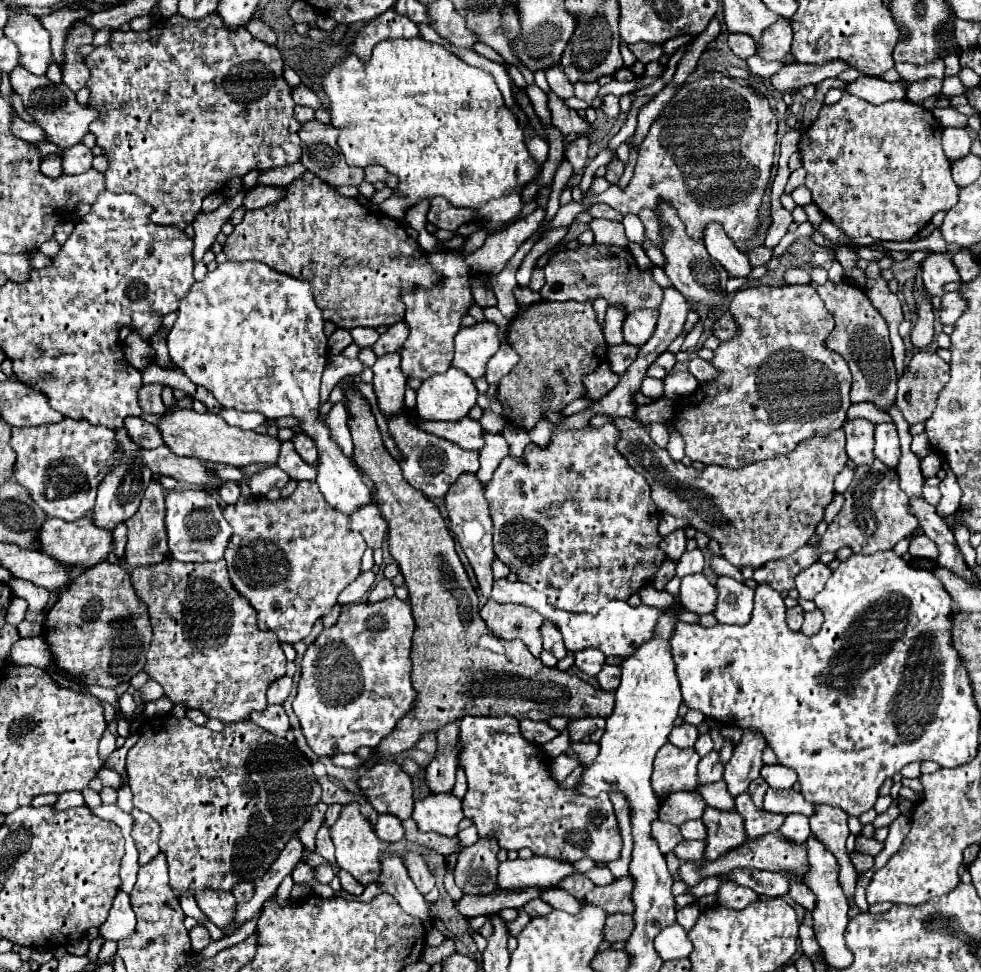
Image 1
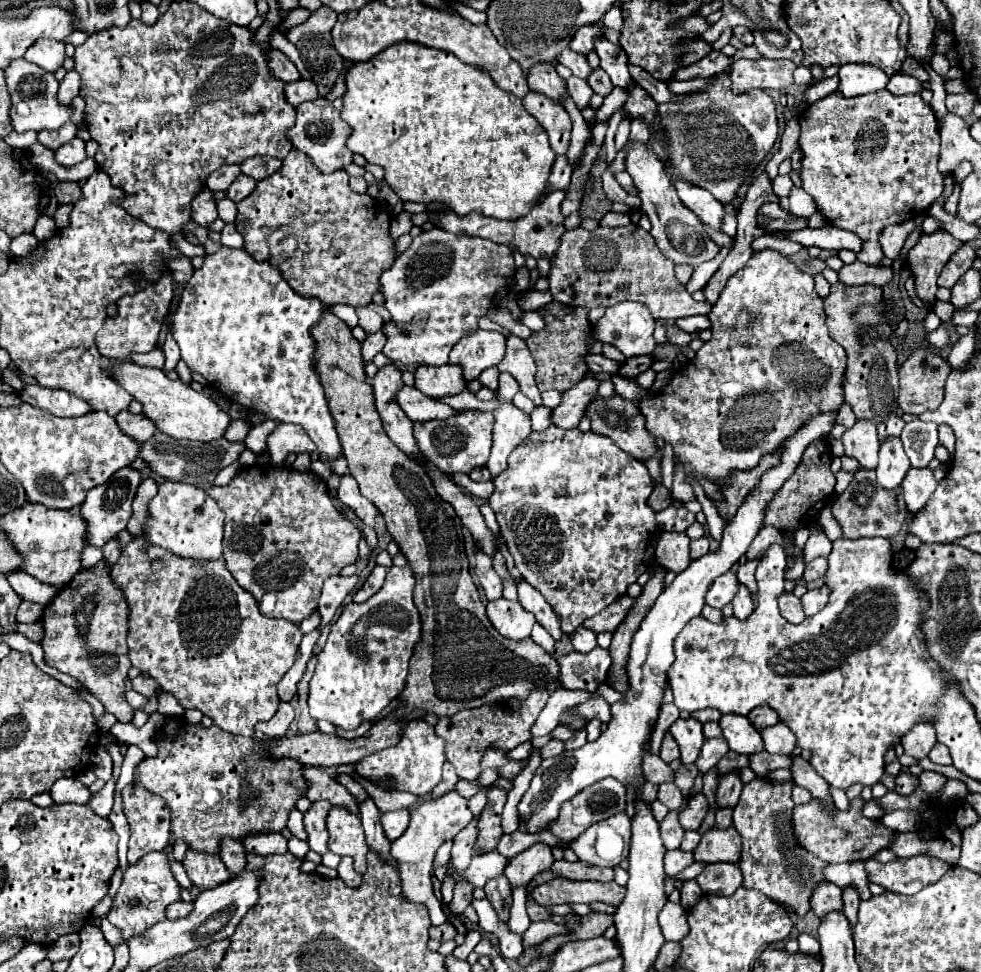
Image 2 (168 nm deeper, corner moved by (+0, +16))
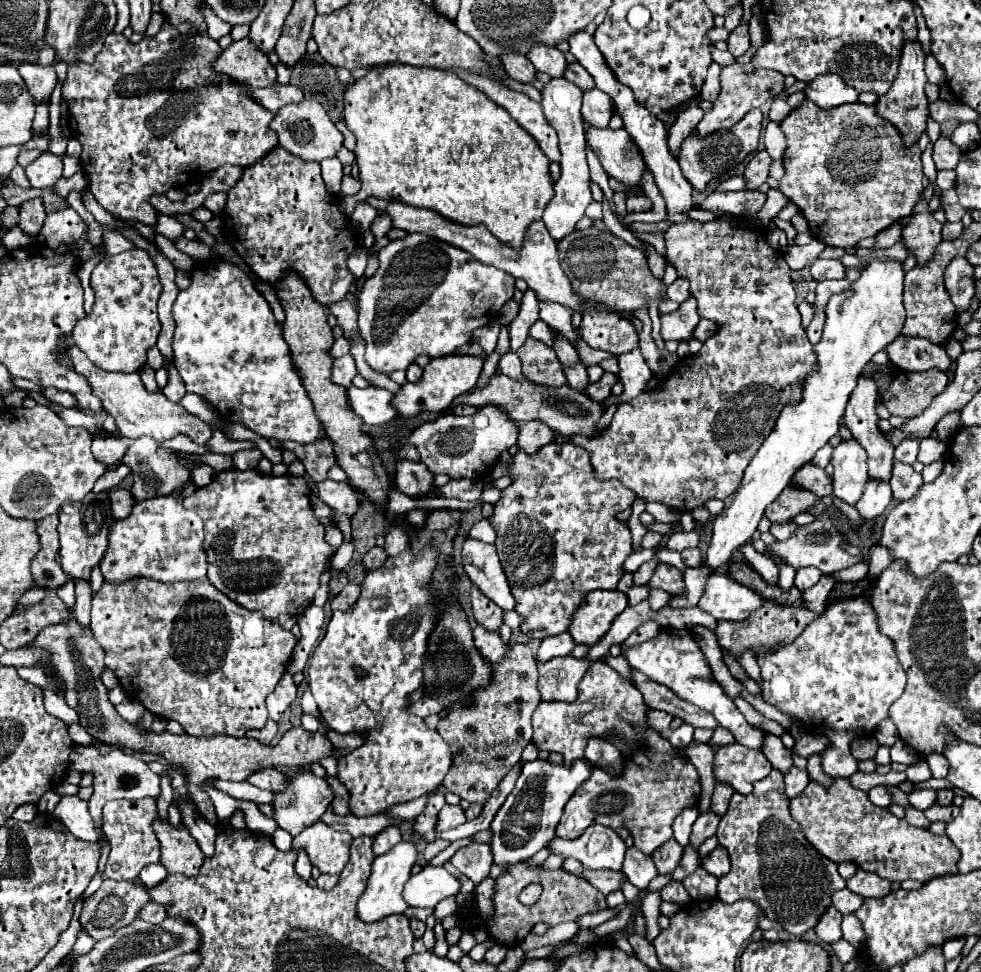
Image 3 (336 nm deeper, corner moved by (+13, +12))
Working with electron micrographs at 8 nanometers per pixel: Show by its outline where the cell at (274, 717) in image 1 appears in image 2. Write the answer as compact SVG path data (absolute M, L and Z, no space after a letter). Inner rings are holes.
M281 702L275 716L271 720L267 720L267 722L259 722L255 726L255 732L267 734L267 736L285 736L285 732L289 730L293 718L295 718L293 706L289 702Z

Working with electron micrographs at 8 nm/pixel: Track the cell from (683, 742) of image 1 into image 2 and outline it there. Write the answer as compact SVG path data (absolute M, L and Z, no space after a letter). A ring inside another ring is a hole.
M677 718L669 728L671 736L675 738L675 742L681 748L683 764L693 764L697 760L699 752L701 752L701 746L705 742L701 726L703 724L699 720L695 720L695 718L687 718L687 720Z

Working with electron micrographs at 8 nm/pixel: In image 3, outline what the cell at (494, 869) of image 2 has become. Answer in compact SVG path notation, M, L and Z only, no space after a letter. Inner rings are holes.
M426 864L418 874L410 876L402 898L414 908L434 908L442 898L460 892L460 882L446 872L444 866Z

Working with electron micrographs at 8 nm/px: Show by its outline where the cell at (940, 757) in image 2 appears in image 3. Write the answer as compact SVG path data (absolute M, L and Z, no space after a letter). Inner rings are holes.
M928 754L926 756L926 762L930 764L930 770L932 770L932 774L936 778L946 778L948 776L950 764L948 764L948 760L942 754Z

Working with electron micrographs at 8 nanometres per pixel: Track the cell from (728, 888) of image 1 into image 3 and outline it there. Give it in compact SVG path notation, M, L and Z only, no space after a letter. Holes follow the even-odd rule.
M696 868L694 874L684 878L684 888L686 892L694 898L694 900L708 900L708 898L716 898L716 888L718 888L718 880L716 876L710 876L704 868Z

